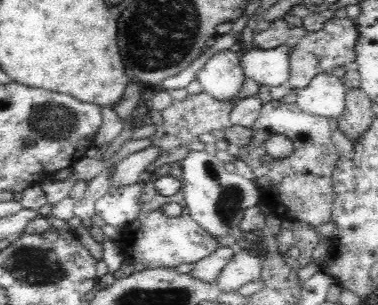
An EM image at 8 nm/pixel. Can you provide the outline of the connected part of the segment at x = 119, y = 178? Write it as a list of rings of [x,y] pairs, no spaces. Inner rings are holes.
[[[148,146],[134,152],[117,164],[110,173],[110,189],[123,185],[132,185],[140,177],[145,176],[146,169],[158,159],[158,147]]]

